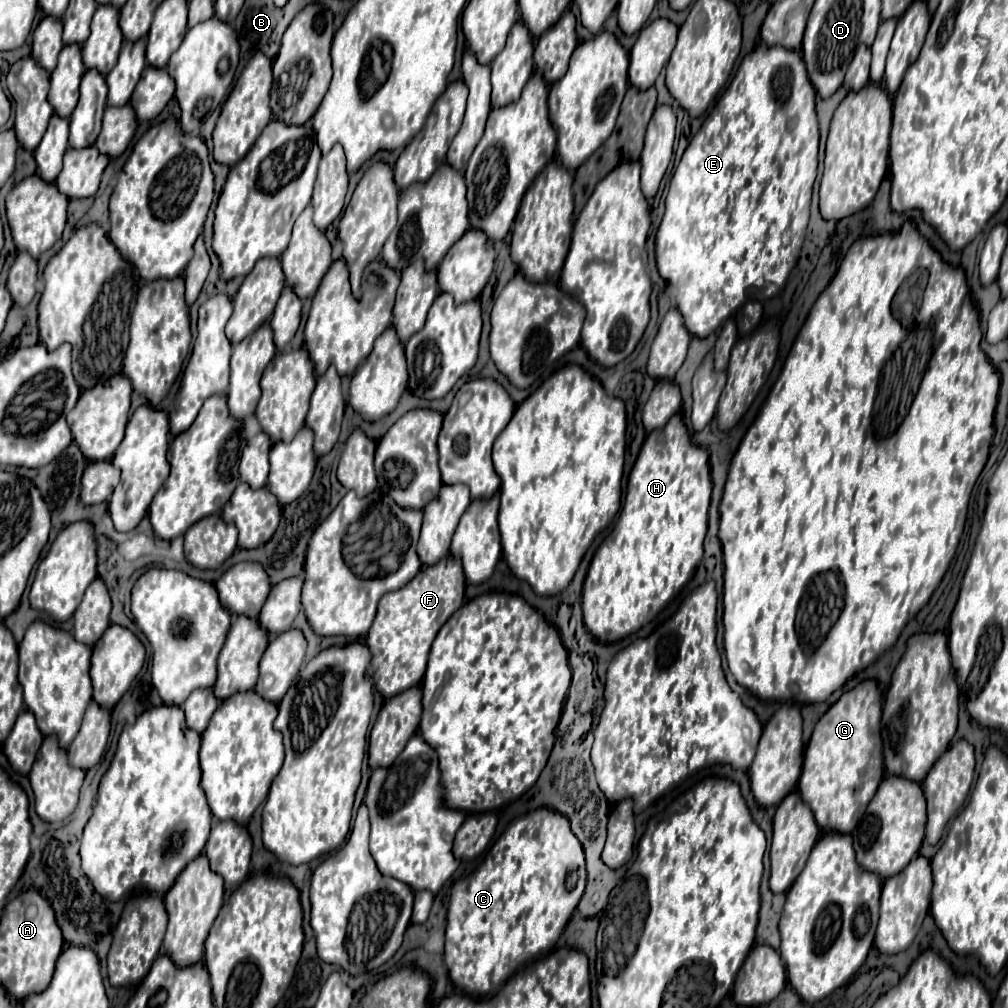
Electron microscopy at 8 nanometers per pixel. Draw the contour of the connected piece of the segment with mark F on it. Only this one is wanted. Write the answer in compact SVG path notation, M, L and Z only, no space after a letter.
M446 555L432 567L422 565L412 581L380 599L374 623L366 635L366 645L372 651L370 673L374 685L386 699L408 687L420 685L436 631L464 603L466 579L460 563L458 557Z

